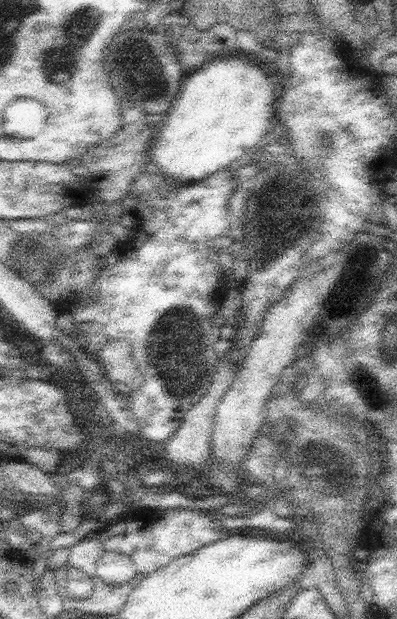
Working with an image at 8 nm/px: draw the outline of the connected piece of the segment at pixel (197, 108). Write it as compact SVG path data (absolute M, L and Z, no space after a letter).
M247 53L229 55L229 57L217 57L217 59L209 61L209 63L205 63L203 67L199 67L199 69L195 69L191 75L187 75L187 79L185 79L185 83L183 83L183 89L181 89L181 93L177 95L173 107L167 111L165 119L159 121L159 125L157 125L159 131L157 131L157 137L153 139L153 147L151 147L151 151L149 151L149 163L157 165L157 167L163 171L163 173L157 173L157 175L161 175L165 181L177 183L179 187L181 187L181 185L187 187L187 185L191 185L191 183L195 183L195 181L199 181L199 179L201 179L201 181L209 179L209 175L215 175L219 169L223 169L223 167L229 165L231 161L243 157L245 153L251 153L251 151L259 145L259 141L269 133L269 127L271 127L271 123L273 123L273 119L275 119L275 107L277 107L277 103L279 103L279 95L281 95L281 89L277 89L277 85L269 83L265 71L263 71L261 67L253 65L253 61L247 59Z

